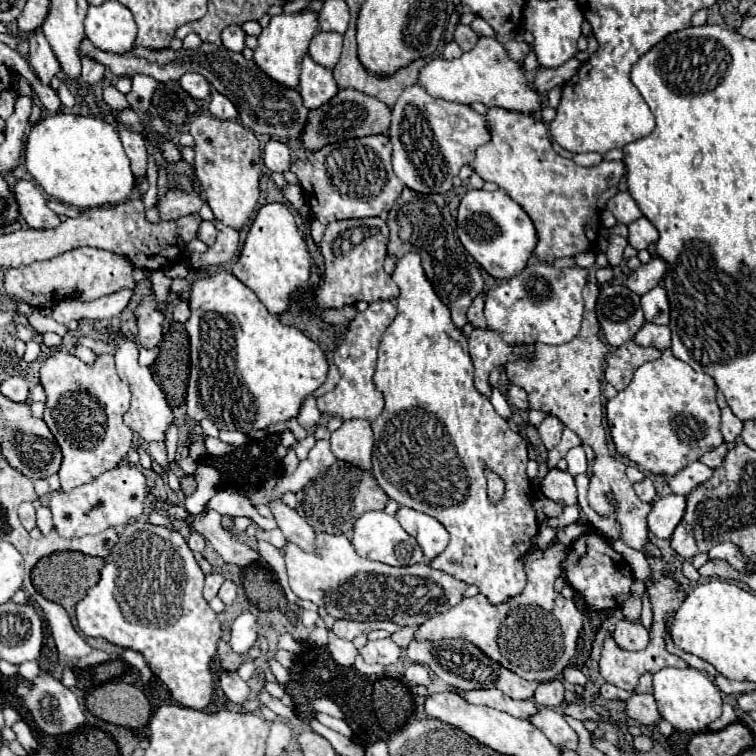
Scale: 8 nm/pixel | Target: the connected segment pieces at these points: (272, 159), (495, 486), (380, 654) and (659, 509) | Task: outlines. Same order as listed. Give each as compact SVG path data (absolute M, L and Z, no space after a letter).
M269 139L263 147L263 161L267 165L269 171L277 171L283 173L291 167L291 153L289 147L283 141L277 139Z
M487 473L487 481L489 481L491 501L499 501L499 497L503 495L503 481L499 481L499 477L495 477L495 473Z
M381 639L381 641L367 641L367 645L359 653L367 663L391 665L391 663L397 663L401 649L391 639Z
M665 495L651 503L651 511L647 515L647 527L651 535L657 539L669 539L677 523L685 513L685 497L681 495Z

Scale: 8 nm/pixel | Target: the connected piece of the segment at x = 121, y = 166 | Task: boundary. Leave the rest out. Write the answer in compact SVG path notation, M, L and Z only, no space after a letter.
M59 113L35 123L27 137L25 167L51 197L79 209L123 203L135 187L117 129L93 115Z

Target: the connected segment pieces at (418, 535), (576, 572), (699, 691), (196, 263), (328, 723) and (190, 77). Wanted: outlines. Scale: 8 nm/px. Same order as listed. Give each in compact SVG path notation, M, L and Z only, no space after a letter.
M401 507L395 513L395 519L409 535L413 535L417 539L417 543L421 545L427 559L437 557L447 547L449 533L437 519L433 519L425 513L419 513L415 509L409 509L409 507Z
M587 527L587 533L571 545L571 551L567 559L561 563L561 567L563 567L561 575L569 581L573 589L577 589L585 597L591 609L613 609L619 607L629 597L633 575L627 561L619 553L615 553L611 545L591 527Z
M667 667L653 675L653 695L659 707L659 713L663 719L667 719L675 729L679 731L691 731L701 733L707 731L707 727L721 717L721 691L715 687L711 677L703 671L697 671L693 667L677 669Z
M215 221L215 225L217 225L218 231L216 242L205 253L193 253L189 257L189 260L187 260L189 270L193 270L200 266L217 265L217 267L221 267L221 265L227 265L227 263L229 263L229 261L235 257L235 253L237 253L237 247L239 247L239 233L237 233L235 229L231 229L231 227L219 225L217 221Z
M317 713L315 719L321 721L325 727L329 727L329 729L333 729L333 731L345 735L345 737L351 737L351 729L349 729L349 725L343 719L335 719L335 717L329 717L325 713Z
M185 73L181 79L179 79L181 87L193 97L193 99L205 99L211 95L211 83L199 75L199 73Z

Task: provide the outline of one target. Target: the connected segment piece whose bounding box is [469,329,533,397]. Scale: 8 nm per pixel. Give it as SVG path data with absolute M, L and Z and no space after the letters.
M475 329L469 335L469 353L475 365L475 389L485 395L491 397L491 385L489 385L489 373L507 362L515 361L525 355L531 353L533 347L511 347L507 345L499 333L491 331L491 329Z

